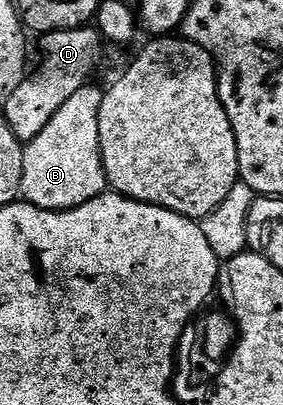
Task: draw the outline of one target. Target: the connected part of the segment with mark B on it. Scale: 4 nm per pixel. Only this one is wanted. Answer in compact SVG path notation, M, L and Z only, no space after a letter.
M94 84L83 86L41 128L41 136L26 143L22 197L42 210L72 210L108 189L99 143L99 109L104 91Z

